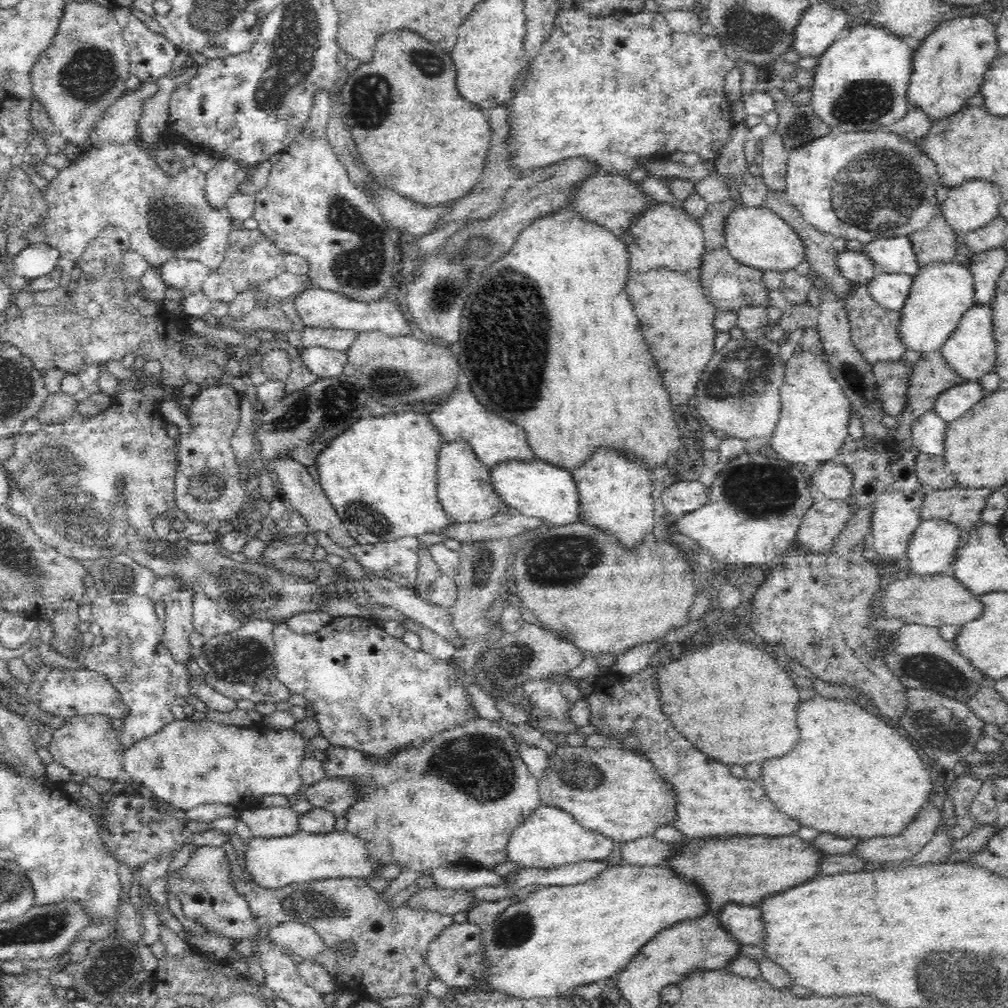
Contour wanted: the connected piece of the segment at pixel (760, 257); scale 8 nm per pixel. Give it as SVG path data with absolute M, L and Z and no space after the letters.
M766 205L740 207L728 216L728 244L732 256L741 263L764 270L794 270L808 262L808 245L803 234Z

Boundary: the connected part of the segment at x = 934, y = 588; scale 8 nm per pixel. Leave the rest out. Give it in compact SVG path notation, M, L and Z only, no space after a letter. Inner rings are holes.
M941 573L912 574L905 580L889 584L880 605L884 605L884 616L888 618L896 618L899 622L900 618L904 617L912 624L933 627L941 627L944 624L962 627L968 622L982 618L986 612L986 603L979 594L974 593L956 575L947 576Z

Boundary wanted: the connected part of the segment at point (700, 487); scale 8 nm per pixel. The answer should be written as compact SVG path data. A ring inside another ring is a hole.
M700 480L681 481L666 487L661 494L661 502L674 514L688 514L704 508L712 498L712 489Z

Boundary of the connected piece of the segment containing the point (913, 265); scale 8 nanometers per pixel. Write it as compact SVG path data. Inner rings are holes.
M910 235L879 238L866 243L864 253L868 253L884 272L909 274L913 277L924 267L920 264L914 241Z

